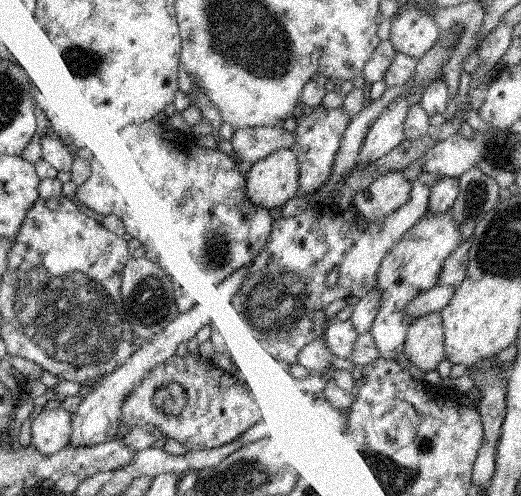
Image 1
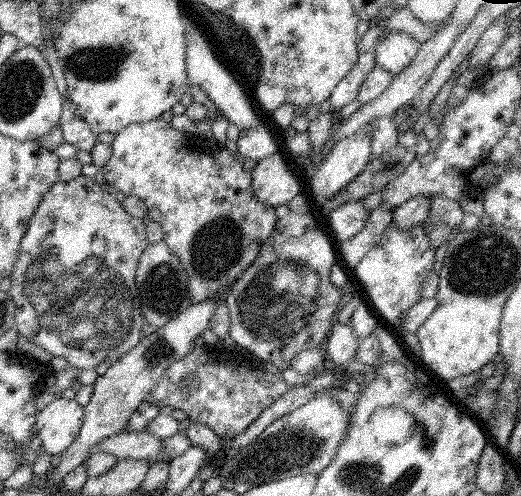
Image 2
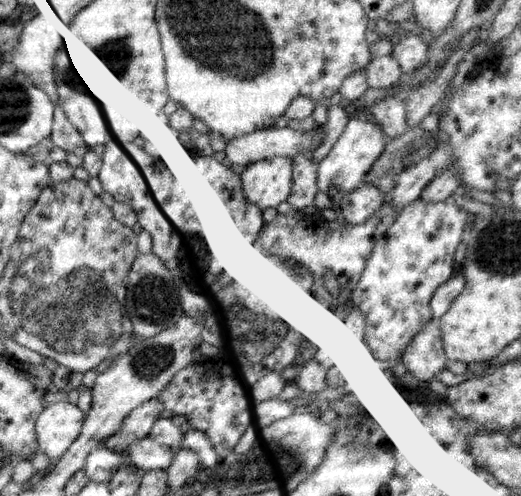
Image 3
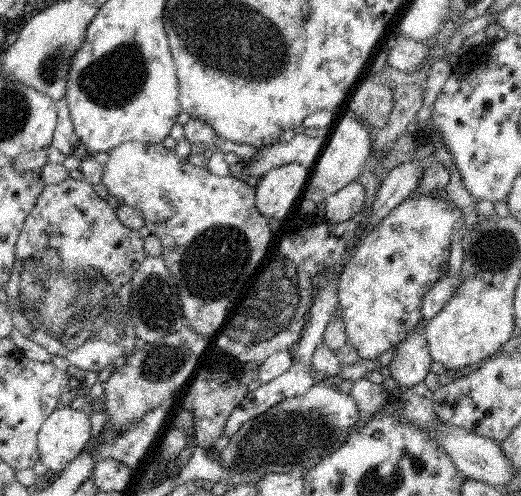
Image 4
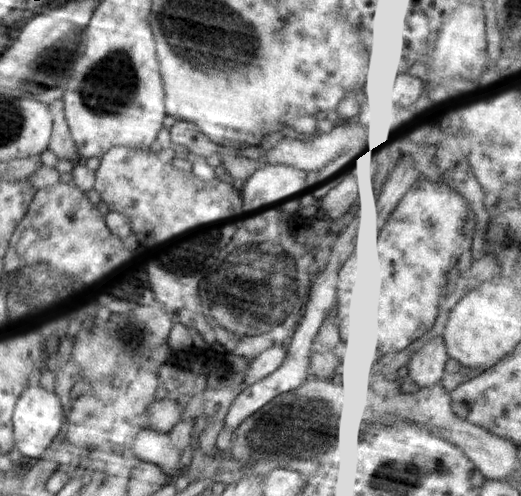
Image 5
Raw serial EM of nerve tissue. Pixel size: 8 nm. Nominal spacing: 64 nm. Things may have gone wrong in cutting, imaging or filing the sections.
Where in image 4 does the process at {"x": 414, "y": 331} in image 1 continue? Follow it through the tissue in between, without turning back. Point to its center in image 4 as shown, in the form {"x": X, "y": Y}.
{"x": 411, "y": 360}

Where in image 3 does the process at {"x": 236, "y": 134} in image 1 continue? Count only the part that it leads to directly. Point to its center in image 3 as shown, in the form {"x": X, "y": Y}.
{"x": 268, "y": 143}

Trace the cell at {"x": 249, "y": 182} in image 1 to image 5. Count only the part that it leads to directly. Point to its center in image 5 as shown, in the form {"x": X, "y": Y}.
{"x": 273, "y": 191}

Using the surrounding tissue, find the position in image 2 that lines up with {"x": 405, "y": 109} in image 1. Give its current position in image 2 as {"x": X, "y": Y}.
{"x": 375, "y": 131}

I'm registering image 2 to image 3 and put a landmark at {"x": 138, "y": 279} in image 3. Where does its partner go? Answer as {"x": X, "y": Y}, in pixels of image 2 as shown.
{"x": 146, "y": 269}

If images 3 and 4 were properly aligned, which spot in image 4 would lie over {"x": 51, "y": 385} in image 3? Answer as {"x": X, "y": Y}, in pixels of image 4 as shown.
{"x": 60, "y": 391}

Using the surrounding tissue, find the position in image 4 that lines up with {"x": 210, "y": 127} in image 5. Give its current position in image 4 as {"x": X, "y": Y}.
{"x": 226, "y": 126}

